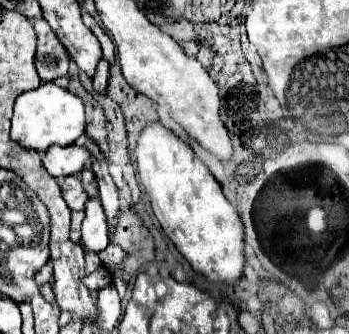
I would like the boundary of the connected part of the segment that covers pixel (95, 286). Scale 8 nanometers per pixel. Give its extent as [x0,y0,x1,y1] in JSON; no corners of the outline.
[82,266,112,291]

